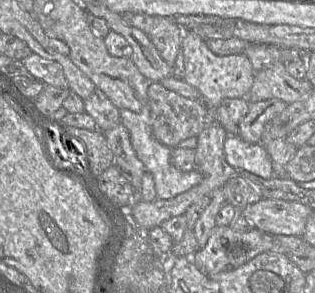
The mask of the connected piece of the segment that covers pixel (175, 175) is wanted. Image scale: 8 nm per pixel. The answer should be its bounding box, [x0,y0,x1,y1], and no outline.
[119,103,202,200]

